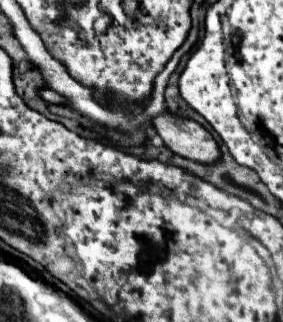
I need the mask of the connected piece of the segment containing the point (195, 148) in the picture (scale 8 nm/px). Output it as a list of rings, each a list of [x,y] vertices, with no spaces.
[[[164,110],[156,118],[152,118],[150,124],[162,138],[164,146],[184,158],[196,162],[216,162],[216,158],[220,156],[218,144],[214,142],[212,134],[194,120],[174,116]]]

